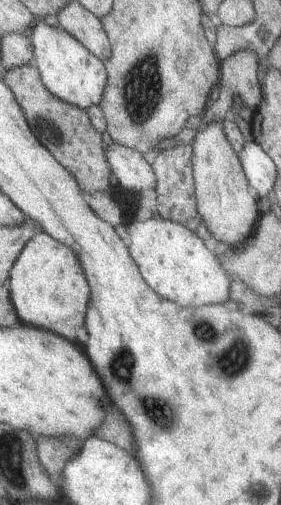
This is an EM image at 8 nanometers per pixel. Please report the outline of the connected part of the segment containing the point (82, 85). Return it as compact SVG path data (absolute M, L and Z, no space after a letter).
M37 20L27 34L33 46L33 64L37 66L45 88L75 108L87 110L91 106L99 106L103 90L107 86L107 70L103 62L95 58L87 48L83 48L69 32L63 28L51 28L43 20Z

